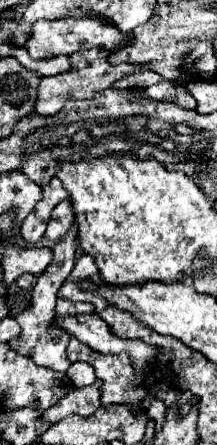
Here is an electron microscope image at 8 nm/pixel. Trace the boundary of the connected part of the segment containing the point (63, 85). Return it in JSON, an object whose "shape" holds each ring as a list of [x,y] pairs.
{"shape":[[[88,49],[70,55],[70,69],[56,75],[56,77],[42,77],[40,87],[38,87],[38,99],[36,99],[36,113],[38,115],[56,115],[64,103],[72,99],[92,99],[96,93],[112,87],[118,79],[130,73],[140,73],[146,71],[146,65],[130,65],[130,63],[120,63],[112,65],[108,63],[108,53],[104,49]]]}

